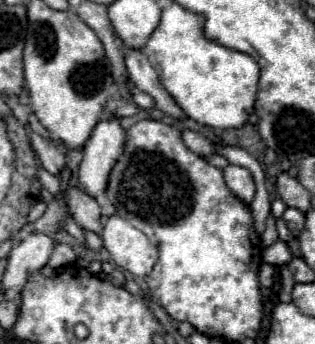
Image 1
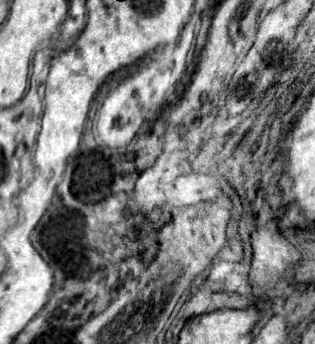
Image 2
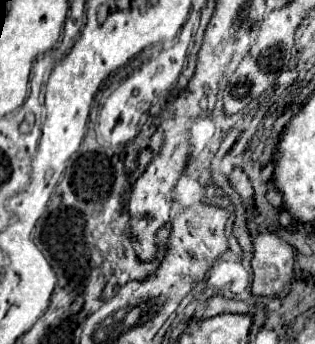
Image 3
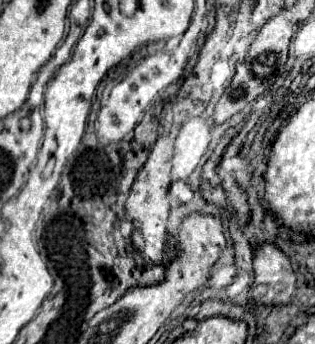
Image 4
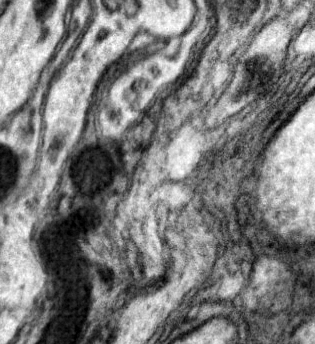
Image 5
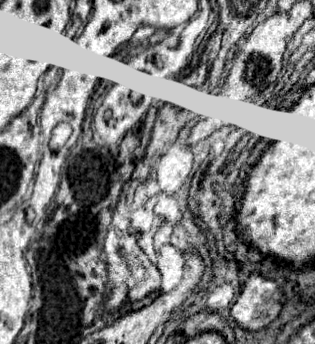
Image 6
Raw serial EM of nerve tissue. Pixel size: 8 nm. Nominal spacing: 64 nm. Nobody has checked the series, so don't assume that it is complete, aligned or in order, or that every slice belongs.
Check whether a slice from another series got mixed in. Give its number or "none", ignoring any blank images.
1

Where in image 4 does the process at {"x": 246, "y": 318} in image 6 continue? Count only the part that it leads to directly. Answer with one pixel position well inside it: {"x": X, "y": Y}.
{"x": 274, "y": 276}

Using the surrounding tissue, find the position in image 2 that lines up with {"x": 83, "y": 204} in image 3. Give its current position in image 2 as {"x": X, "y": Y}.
{"x": 83, "y": 205}

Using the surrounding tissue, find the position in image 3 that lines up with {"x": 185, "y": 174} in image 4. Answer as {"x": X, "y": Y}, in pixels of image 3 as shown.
{"x": 185, "y": 174}

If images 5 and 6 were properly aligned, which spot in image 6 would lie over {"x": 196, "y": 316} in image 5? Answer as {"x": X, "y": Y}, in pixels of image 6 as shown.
{"x": 193, "y": 325}

